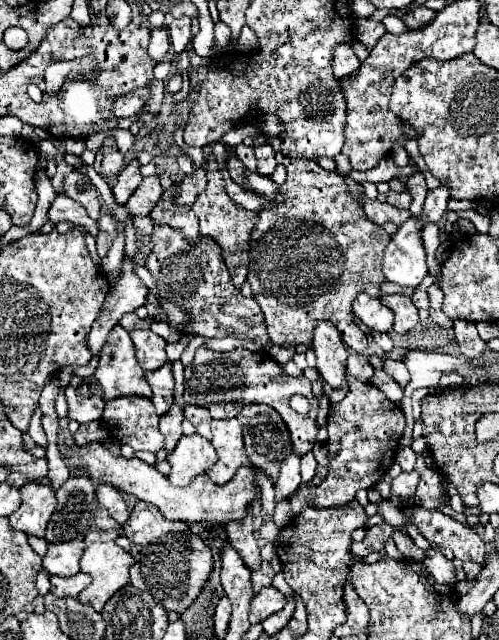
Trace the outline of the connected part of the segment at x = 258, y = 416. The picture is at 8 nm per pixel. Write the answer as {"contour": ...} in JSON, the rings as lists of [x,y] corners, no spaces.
{"contour":[[[246,405],[242,407],[242,411],[238,413],[238,421],[242,423],[242,431],[244,431],[244,447],[246,447],[246,455],[250,457],[252,465],[266,471],[268,477],[272,479],[272,483],[276,483],[280,467],[284,463],[284,459],[292,453],[292,443],[290,443],[290,431],[288,427],[282,423],[282,417],[268,405]]]}

